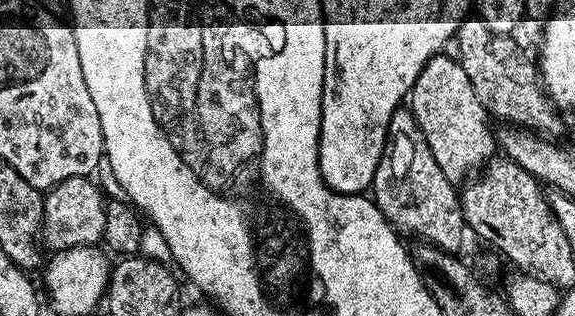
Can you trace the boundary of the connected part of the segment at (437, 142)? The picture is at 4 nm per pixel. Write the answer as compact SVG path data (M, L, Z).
M442 53L434 55L413 85L409 109L421 133L425 133L425 141L429 141L433 161L437 161L450 183L466 184L472 176L482 172L496 154L496 132L493 127L491 131L487 110L477 101L477 93L473 93L473 85L459 61L450 60Z

